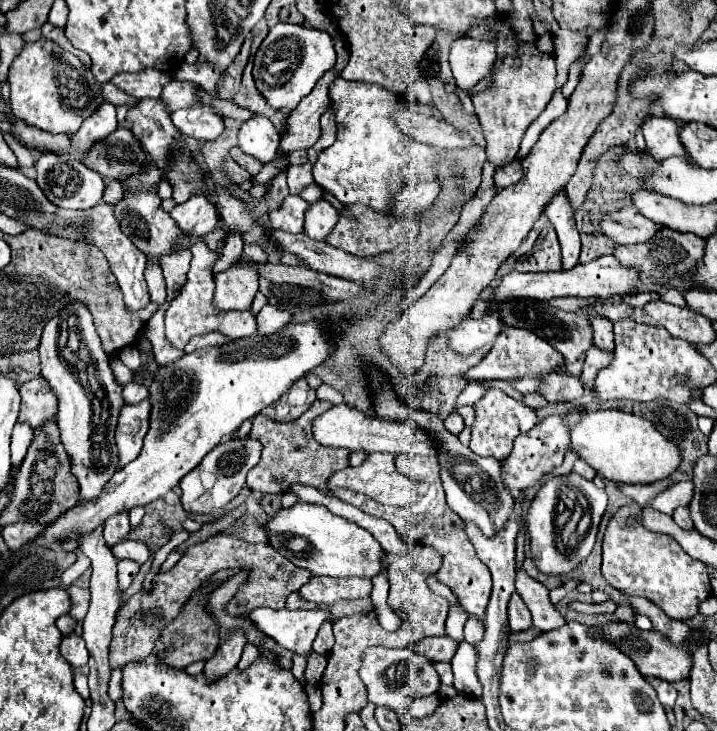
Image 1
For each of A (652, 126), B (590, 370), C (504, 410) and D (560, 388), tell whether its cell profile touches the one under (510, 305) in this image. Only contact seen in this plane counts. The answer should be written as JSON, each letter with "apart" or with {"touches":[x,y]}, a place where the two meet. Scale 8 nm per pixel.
{"A":"apart","B":{"touches":[584,360]},"C":"apart","D":{"touches":[570,374]}}

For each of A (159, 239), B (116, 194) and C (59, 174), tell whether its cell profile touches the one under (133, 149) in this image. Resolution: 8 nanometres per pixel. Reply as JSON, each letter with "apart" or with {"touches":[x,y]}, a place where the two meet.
{"A":{"touches":[137,171]},"B":{"touches":[112,178]},"C":{"touches":[92,170]}}

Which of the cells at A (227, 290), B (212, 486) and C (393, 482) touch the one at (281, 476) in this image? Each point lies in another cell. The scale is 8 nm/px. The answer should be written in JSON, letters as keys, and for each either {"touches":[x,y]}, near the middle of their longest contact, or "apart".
{"A":"apart","B":{"touches":[258,460]},"C":{"touches":[331,473]}}

